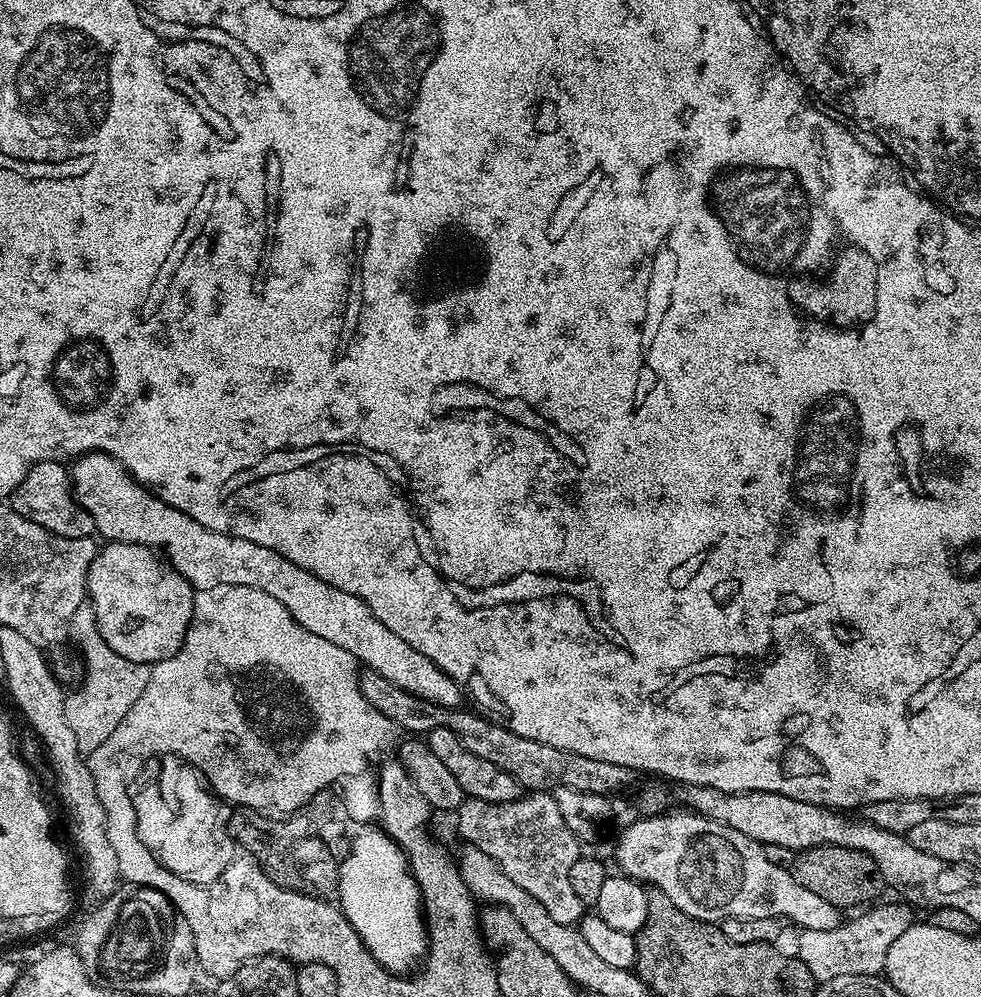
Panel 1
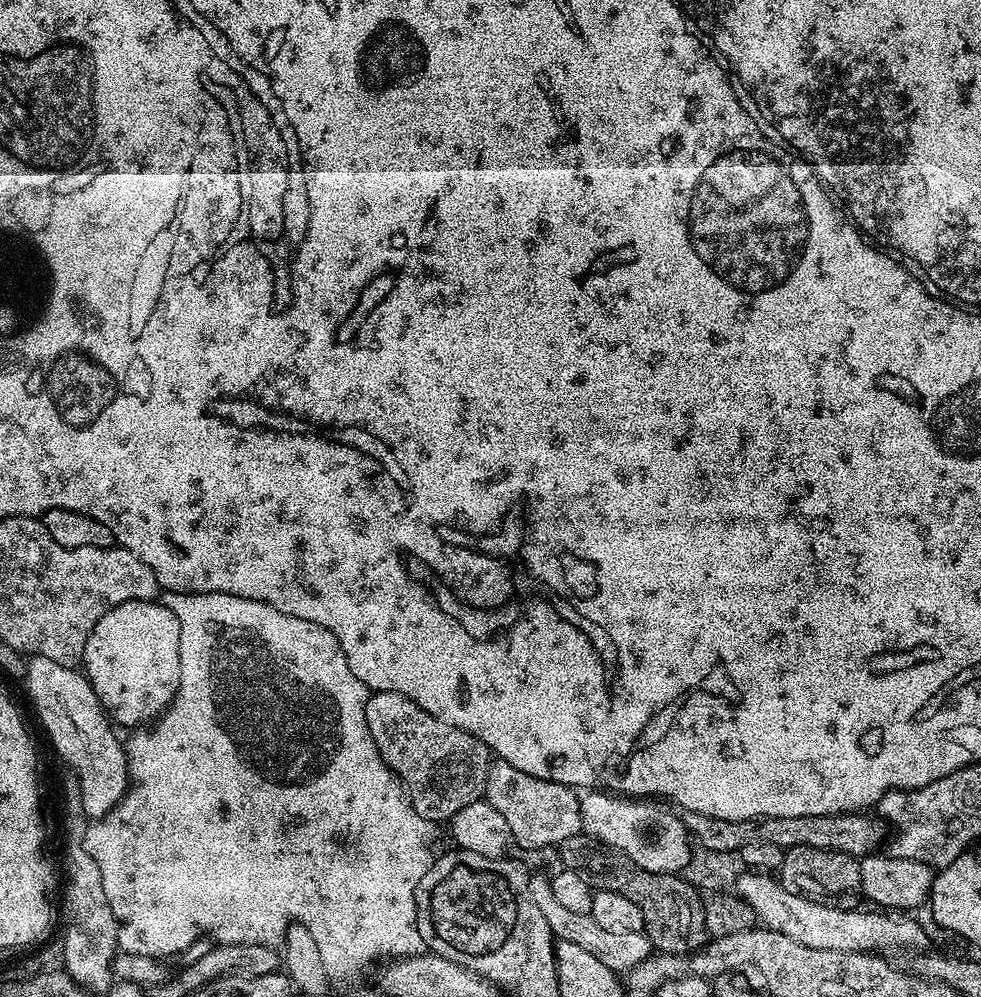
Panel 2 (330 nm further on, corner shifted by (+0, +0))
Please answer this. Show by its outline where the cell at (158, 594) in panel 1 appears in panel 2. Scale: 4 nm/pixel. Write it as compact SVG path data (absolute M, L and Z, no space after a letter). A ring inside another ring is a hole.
M131 600L114 606L102 614L88 636L82 671L91 682L94 694L98 694L104 711L121 729L132 730L155 721L176 697L180 685L180 617L171 612L167 603L156 600Z

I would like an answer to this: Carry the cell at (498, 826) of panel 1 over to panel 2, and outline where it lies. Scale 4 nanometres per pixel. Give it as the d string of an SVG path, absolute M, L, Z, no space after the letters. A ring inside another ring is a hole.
M533 875L528 882L528 892L532 896L534 906L538 906L542 918L546 918L546 926L550 926L556 940L575 942L577 946L582 946L582 950L594 954L594 958L598 958L598 962L604 963L613 972L625 973L633 965L645 960L647 956L653 955L652 943L643 932L618 934L614 930L602 930L602 926L598 926L598 922L594 922L594 918L590 914L570 914L570 910L566 910L554 898L554 892L550 890L550 879L547 875Z

